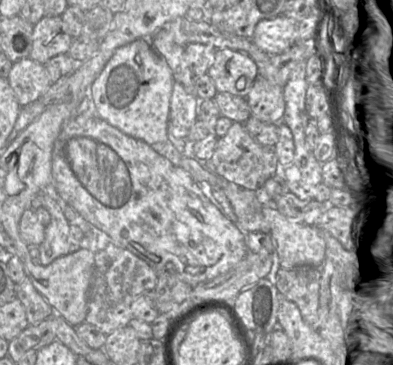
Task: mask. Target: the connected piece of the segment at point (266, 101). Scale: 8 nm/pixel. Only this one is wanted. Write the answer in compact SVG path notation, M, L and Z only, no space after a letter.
M258 74L245 99L252 117L272 124L283 122L285 103L282 87Z

